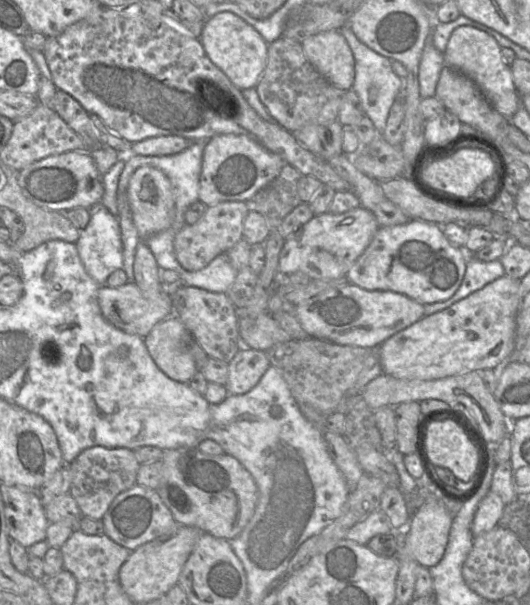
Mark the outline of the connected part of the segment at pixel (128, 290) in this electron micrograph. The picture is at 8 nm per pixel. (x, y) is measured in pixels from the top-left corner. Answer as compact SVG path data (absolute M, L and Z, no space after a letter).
M131 282L116 288L101 286L98 291L98 302L102 315L110 324L142 338L145 338L154 326L174 314L174 304L167 288L158 299L146 299L137 284Z

